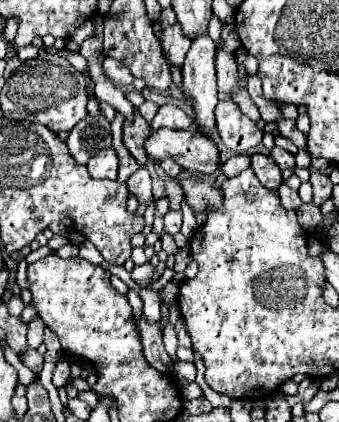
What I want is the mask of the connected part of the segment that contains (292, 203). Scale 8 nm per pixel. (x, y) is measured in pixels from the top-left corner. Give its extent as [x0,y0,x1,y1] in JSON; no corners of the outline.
[278,182,302,210]

